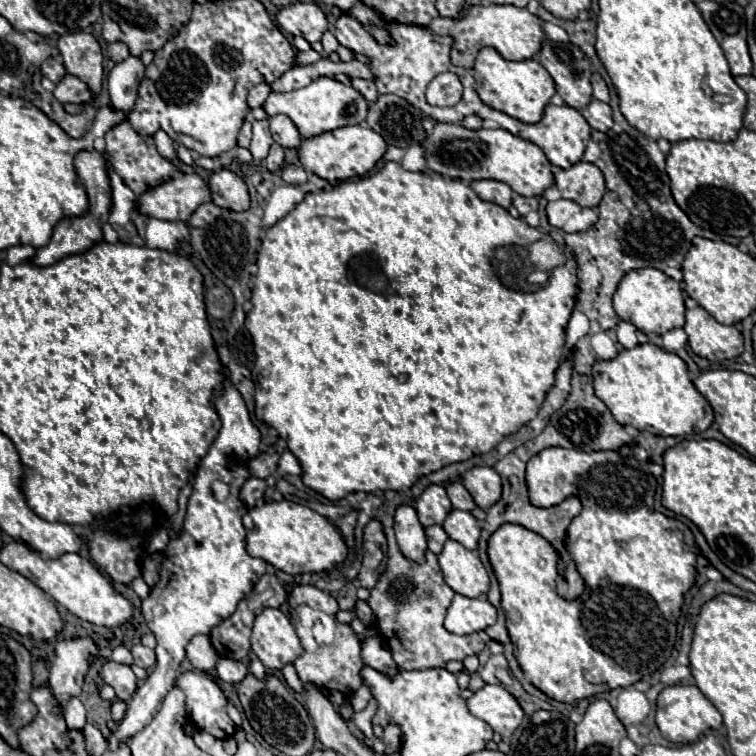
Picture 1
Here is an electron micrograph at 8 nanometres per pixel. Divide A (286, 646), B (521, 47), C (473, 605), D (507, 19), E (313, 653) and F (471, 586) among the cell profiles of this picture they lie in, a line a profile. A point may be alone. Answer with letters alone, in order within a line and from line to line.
A
B D
C
E
F

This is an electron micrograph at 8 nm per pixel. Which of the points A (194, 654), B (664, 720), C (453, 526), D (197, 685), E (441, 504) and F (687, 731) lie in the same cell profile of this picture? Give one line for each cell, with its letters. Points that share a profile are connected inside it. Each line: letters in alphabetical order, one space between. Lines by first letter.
A
B F
C
D
E

